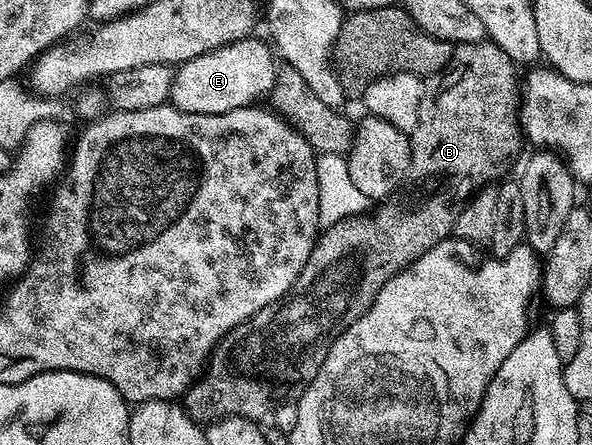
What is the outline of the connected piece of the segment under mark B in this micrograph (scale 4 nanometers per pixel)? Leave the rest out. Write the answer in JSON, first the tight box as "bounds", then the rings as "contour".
{"bounds":[183,40,523,423],"contour":[[[491,40],[484,41],[468,41],[465,45],[456,46],[453,50],[453,57],[447,63],[447,67],[440,73],[434,73],[432,77],[425,81],[425,90],[419,99],[419,123],[413,128],[409,146],[411,147],[411,159],[409,160],[409,168],[405,181],[405,186],[398,193],[390,192],[384,198],[385,202],[372,211],[366,212],[359,217],[344,217],[339,223],[328,226],[318,236],[317,242],[313,245],[311,255],[307,259],[307,263],[303,267],[303,271],[299,271],[299,275],[287,292],[279,298],[275,303],[271,303],[267,307],[263,307],[263,311],[259,311],[253,317],[235,327],[226,337],[221,340],[213,354],[209,356],[209,360],[201,374],[193,386],[183,395],[183,408],[194,421],[198,423],[208,423],[216,421],[219,417],[248,417],[250,419],[260,418],[260,413],[264,411],[265,404],[272,395],[275,402],[281,403],[286,399],[296,399],[311,383],[311,379],[315,379],[315,375],[319,371],[319,367],[323,367],[323,359],[327,359],[327,351],[331,347],[333,340],[339,336],[347,327],[351,327],[351,323],[355,323],[357,317],[361,317],[371,307],[371,303],[375,299],[375,295],[379,295],[379,291],[383,287],[383,283],[387,283],[396,273],[406,269],[415,259],[419,259],[419,255],[423,255],[427,251],[431,251],[431,247],[435,247],[440,241],[446,240],[452,234],[453,224],[459,215],[459,211],[473,198],[474,193],[482,187],[492,186],[494,183],[500,182],[506,176],[505,173],[513,165],[513,160],[521,153],[521,141],[523,145],[523,134],[521,131],[521,90],[519,84],[518,66],[511,60],[501,48]]]}

